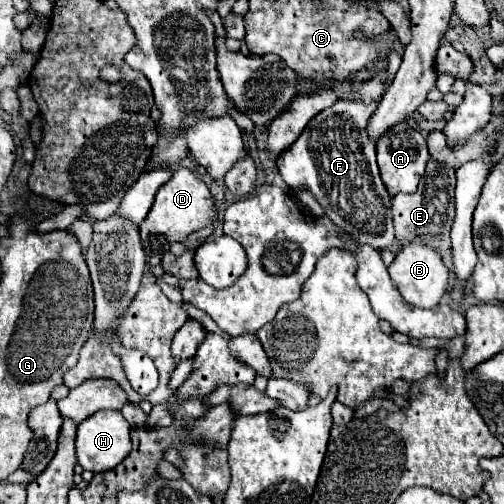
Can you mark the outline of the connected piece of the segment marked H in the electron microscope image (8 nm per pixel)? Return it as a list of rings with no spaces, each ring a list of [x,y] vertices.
[[[102,410],[86,418],[78,426],[76,434],[76,456],[78,464],[90,472],[106,472],[118,466],[130,454],[130,424],[124,420],[120,412]]]

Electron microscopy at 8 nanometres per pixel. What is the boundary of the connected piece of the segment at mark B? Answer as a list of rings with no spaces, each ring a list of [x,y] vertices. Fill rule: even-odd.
[[[406,244],[394,258],[394,262],[388,266],[390,278],[398,286],[402,298],[410,302],[412,306],[420,308],[434,308],[440,298],[444,296],[448,288],[448,268],[442,264],[442,258],[438,252],[434,252],[430,246],[422,244]]]

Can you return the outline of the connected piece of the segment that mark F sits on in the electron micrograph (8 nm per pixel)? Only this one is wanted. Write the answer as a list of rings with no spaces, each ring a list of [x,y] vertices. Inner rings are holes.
[[[338,100],[308,122],[294,146],[278,154],[276,166],[282,180],[292,190],[310,190],[322,204],[326,216],[360,244],[390,248],[394,242],[390,194],[386,192],[376,166],[376,144],[366,132],[376,106],[378,102],[364,104],[358,100]]]

